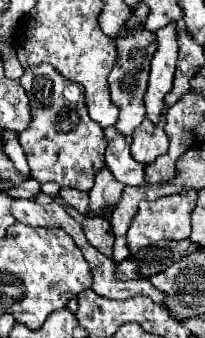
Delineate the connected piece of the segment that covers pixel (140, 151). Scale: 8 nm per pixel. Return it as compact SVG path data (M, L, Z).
M165 113L160 117L160 123L154 125L150 119L144 119L142 125L134 131L134 143L132 143L132 157L138 163L152 163L160 155L168 151L168 135L164 131L166 124Z

